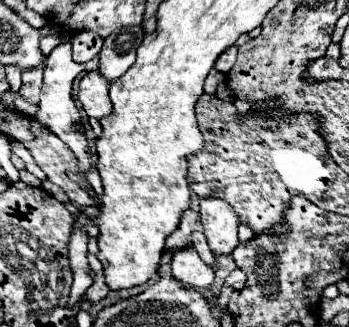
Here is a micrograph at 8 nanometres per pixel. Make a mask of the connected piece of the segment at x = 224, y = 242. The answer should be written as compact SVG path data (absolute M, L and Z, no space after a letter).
M201 197L199 205L201 205L203 231L211 251L215 255L231 253L239 245L237 239L239 217L235 217L235 211L227 207L223 199L217 197Z

